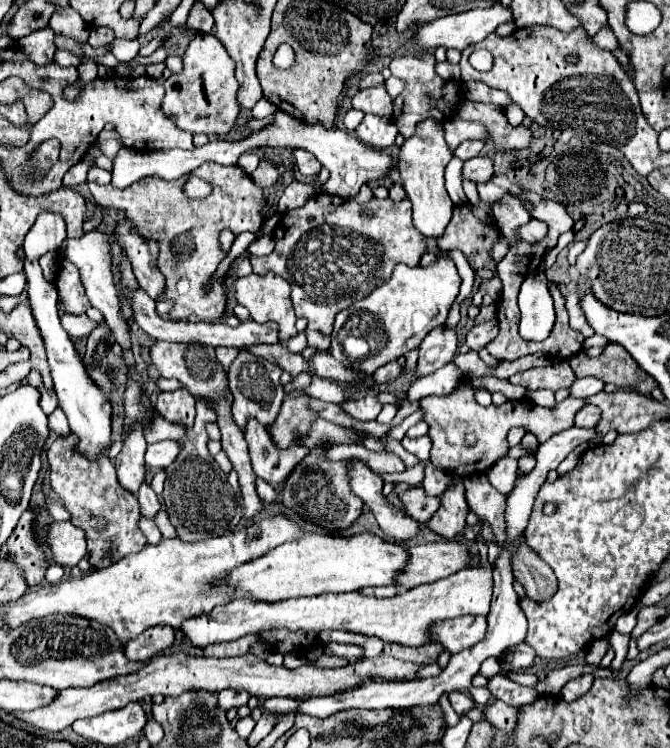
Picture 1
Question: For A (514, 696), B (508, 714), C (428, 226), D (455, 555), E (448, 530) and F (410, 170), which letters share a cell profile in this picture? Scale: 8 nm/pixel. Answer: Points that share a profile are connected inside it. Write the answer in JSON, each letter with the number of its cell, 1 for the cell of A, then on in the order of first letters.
{"A":1,"B":2,"C":3,"D":4,"E":5,"F":3}

